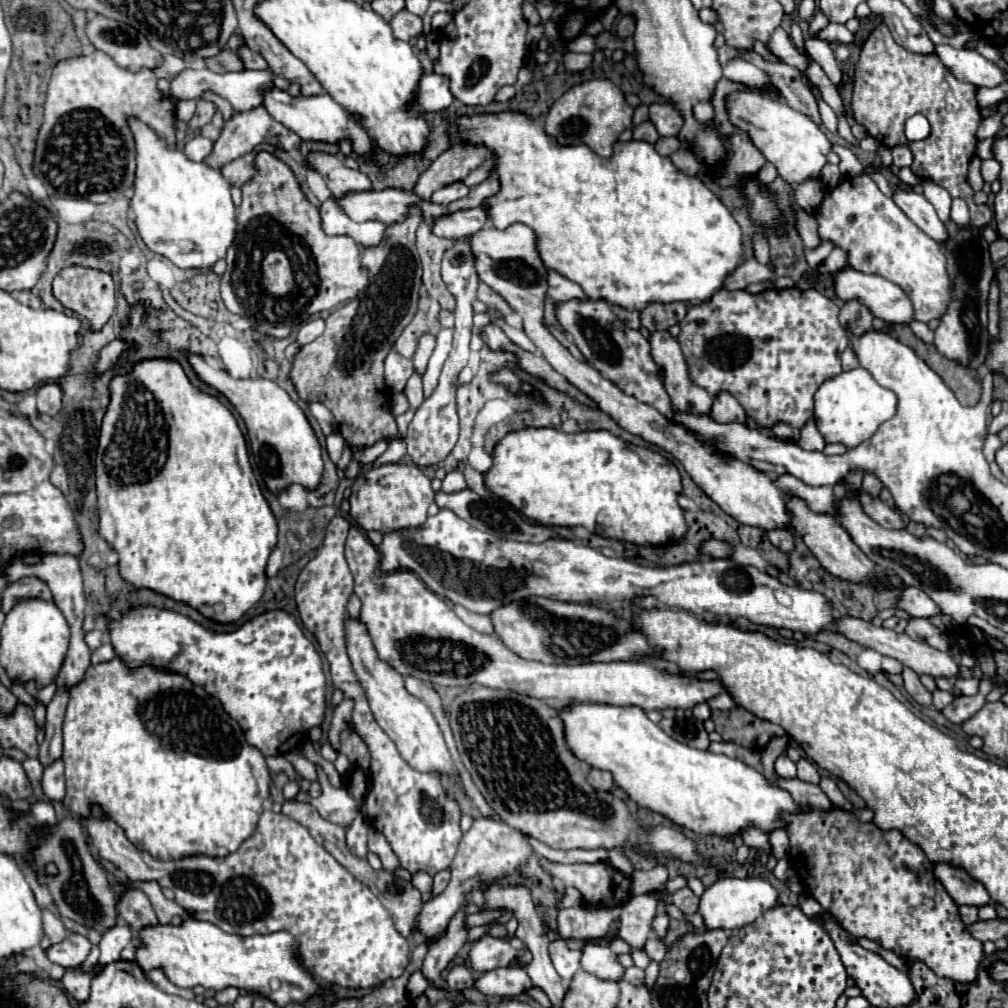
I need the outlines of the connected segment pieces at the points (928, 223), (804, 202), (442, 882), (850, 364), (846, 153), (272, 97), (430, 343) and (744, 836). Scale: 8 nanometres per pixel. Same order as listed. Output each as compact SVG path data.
M897 184L893 186L893 202L907 214L907 218L911 218L927 236L931 236L933 240L937 240L939 244L947 240L947 230L943 226L943 222L937 218L935 208L927 202L927 198L923 194L917 194L913 190L903 190Z
M809 178L795 186L795 202L807 210L809 214L815 212L815 208L821 204L825 192L825 184L819 178Z
M449 868L443 870L443 872L439 872L439 874L435 874L435 876L433 876L433 890L431 890L431 894L433 894L433 896L441 894L441 892L445 890L445 886L449 884L449 880L451 880L451 870L449 870Z
M851 346L841 354L841 364L843 364L843 370L853 370L859 366L859 360L857 360L855 350Z
M833 144L833 152L841 158L839 168L841 168L843 176L851 178L851 176L857 176L857 174L863 172L863 164L857 160L857 156L851 152L851 148L845 148L845 146L839 146L839 144Z
M271 86L267 90L263 90L263 106L267 108L267 112L279 120L281 124L285 124L287 128L291 128L293 132L299 134L301 140L317 140L317 142L339 142L343 138L351 138L353 142L353 150L359 154L367 154L371 152L371 140L367 136L367 132L363 128L359 128L357 122L347 118L347 112L329 96L329 94L319 94L319 96L291 96L287 90L281 90L277 86Z
M427 332L419 338L419 346L417 346L417 352L413 356L413 364L417 366L417 372L423 374L425 372L425 366L427 366L427 360L431 358L435 350L435 334L433 332Z
M743 828L743 832L737 834L743 844L747 844L749 848L759 848L759 850L765 850L769 852L769 842L767 842L767 834L759 828Z

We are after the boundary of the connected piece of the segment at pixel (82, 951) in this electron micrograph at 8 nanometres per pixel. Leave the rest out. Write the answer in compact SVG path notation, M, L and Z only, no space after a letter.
M67 932L67 940L63 940L63 944L53 944L51 948L45 950L45 954L51 962L69 968L83 964L89 950L91 950L91 942L83 934Z

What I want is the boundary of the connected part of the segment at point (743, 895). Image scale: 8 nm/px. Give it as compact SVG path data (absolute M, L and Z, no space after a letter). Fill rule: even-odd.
M719 878L711 886L707 886L705 892L701 894L701 902L699 902L697 912L701 914L707 930L721 928L727 934L731 934L733 930L739 930L739 928L751 924L763 912L773 908L775 902L777 902L777 892L765 880L759 880L759 878L745 878L745 880L741 880L741 878Z

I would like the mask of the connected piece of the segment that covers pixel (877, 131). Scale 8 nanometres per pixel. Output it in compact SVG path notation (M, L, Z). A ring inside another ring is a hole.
M879 24L871 36L865 40L863 48L861 48L861 56L859 56L859 62L855 66L855 80L853 80L853 98L851 98L851 110L853 110L853 116L857 120L857 124L865 126L867 132L879 140L883 146L897 146L897 144L909 144L911 146L911 152L913 152L913 172L917 176L921 176L923 180L931 180L939 186L943 186L953 198L963 198L971 208L973 208L973 220L971 220L971 226L977 226L977 228L983 228L991 222L993 218L993 212L989 206L977 206L973 202L973 190L967 182L967 168L969 168L969 162L971 158L975 156L975 144L977 144L977 138L975 138L975 132L977 132L977 126L981 122L981 110L977 106L977 86L969 84L969 82L961 82L957 80L945 66L943 62L939 60L937 54L913 54L909 50L905 50L903 46L899 46L887 24ZM921 112L929 124L931 124L931 134L925 138L925 140L919 140L919 142L907 142L905 138L905 120L913 114Z

